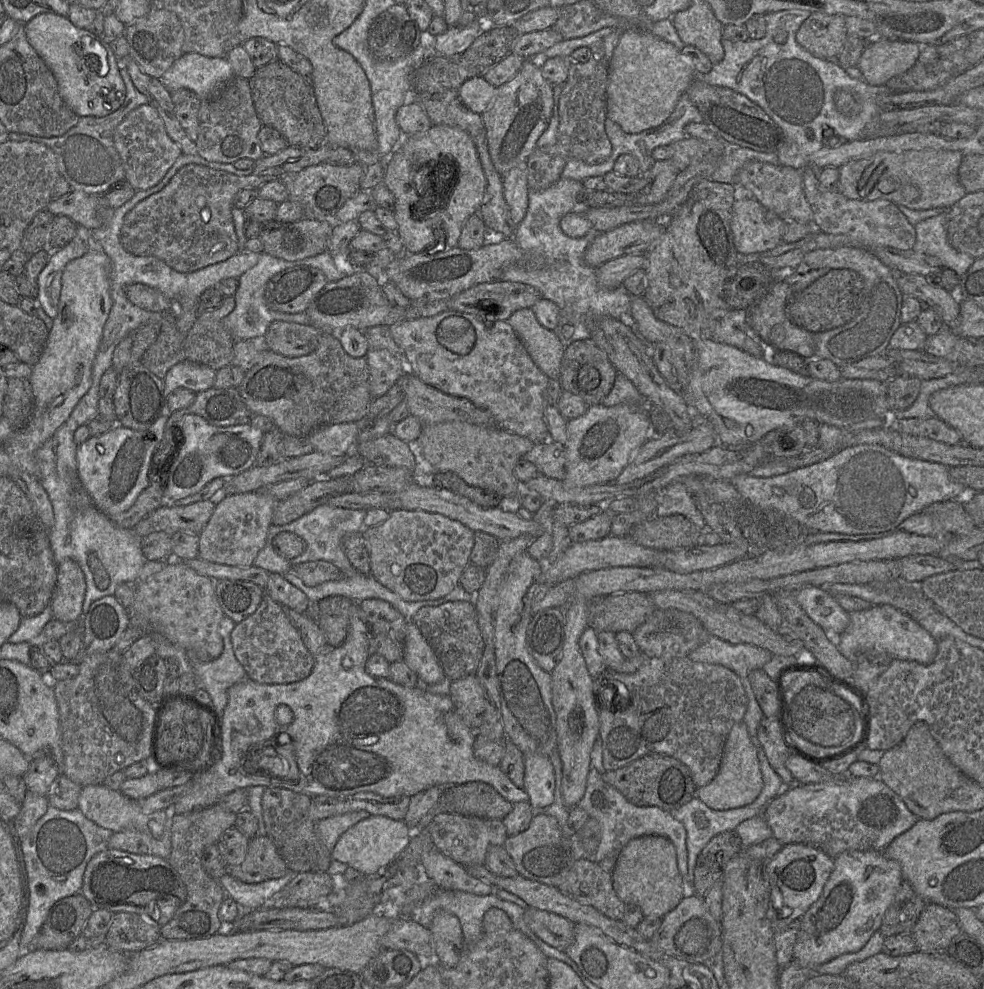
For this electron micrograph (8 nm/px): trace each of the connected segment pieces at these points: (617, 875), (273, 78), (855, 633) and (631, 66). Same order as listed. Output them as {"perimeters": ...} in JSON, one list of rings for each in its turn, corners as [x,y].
{"perimeters":[[[[649,835],[630,840],[621,850],[611,876],[618,897],[625,904],[638,905],[644,917],[663,918],[689,891],[678,870],[675,846],[664,836]]],[[[276,59],[256,68],[248,81],[254,108],[262,125],[276,129],[290,146],[314,149],[327,142],[325,123],[313,87],[298,72]]],[[[873,605],[868,610],[849,613],[849,625],[838,637],[834,637],[840,653],[853,664],[867,652],[883,652],[894,659],[915,661],[923,665],[931,664],[937,654],[937,641],[918,622],[891,605]]],[[[629,27],[622,32],[609,64],[607,118],[627,133],[657,127],[671,115],[678,99],[696,77],[691,65],[673,44],[651,32]]]]}

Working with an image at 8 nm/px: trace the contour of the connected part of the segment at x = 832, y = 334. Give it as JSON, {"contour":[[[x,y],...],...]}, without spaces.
{"contour":[[[839,247],[807,252],[795,272],[805,274],[820,268],[856,271],[864,280],[865,297],[859,313],[850,322],[828,331],[813,333],[813,358],[828,359],[838,367],[843,367],[869,357],[884,355],[891,337],[902,324],[904,294],[892,269],[866,248]]]}

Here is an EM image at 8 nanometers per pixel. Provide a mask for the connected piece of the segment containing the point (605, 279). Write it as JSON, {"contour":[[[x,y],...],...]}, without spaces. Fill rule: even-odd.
{"contour":[[[630,254],[608,261],[596,269],[599,285],[607,289],[622,287],[624,280],[639,269],[645,269],[646,254]]]}

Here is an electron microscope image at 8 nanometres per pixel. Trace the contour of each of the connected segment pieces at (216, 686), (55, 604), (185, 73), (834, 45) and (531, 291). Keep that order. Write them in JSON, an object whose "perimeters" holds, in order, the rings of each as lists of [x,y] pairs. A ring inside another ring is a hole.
{"perimeters":[[[[225,615],[220,621],[219,633],[223,639],[223,651],[212,661],[201,661],[194,650],[186,650],[192,666],[196,689],[203,688],[211,697],[212,705],[222,713],[227,705],[228,689],[246,679],[246,671],[237,660],[231,642],[231,632],[236,623]]],[[[71,559],[59,564],[57,583],[51,601],[54,618],[77,623],[83,616],[85,591],[86,582],[80,566]]],[[[186,53],[170,66],[160,81],[170,92],[188,89],[201,100],[205,100],[213,97],[234,76],[235,73],[227,57],[211,58],[198,53]]],[[[812,12],[796,34],[797,43],[817,58],[836,60],[847,38],[846,17]]],[[[501,279],[474,285],[448,299],[449,310],[478,316],[486,322],[507,321],[517,310],[531,308],[542,297],[537,289],[519,282]]]]}

